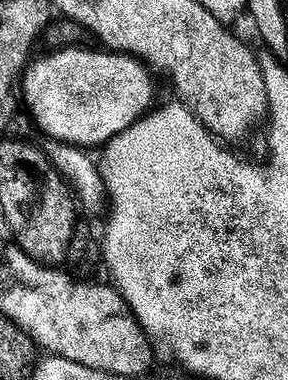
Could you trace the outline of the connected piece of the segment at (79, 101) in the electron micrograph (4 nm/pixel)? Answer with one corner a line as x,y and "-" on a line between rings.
90,47
54,51
46,55
50,57
42,57
39,61
37,58
27,68
20,81
20,93
26,96
30,113
35,123
46,132
47,138
79,147
102,147
151,112
155,104
154,85
150,82
151,70
136,57
113,51
101,52
93,53

